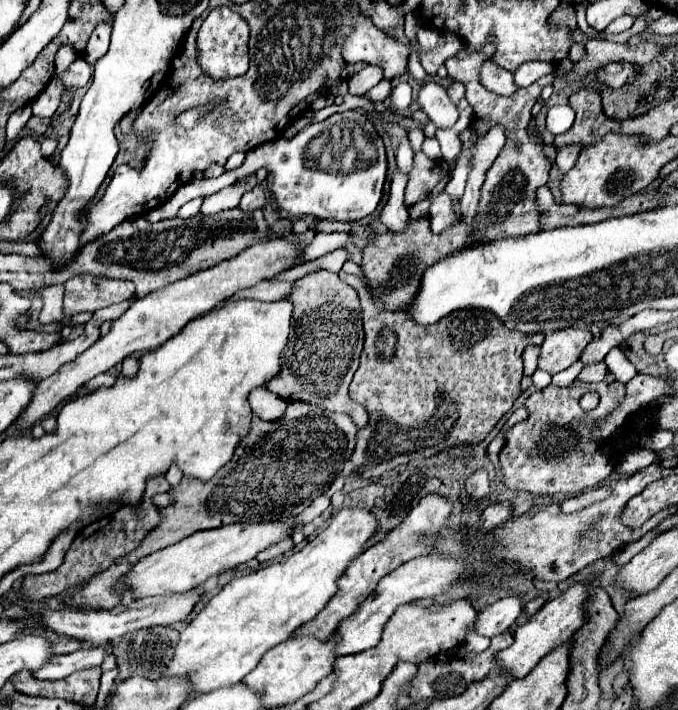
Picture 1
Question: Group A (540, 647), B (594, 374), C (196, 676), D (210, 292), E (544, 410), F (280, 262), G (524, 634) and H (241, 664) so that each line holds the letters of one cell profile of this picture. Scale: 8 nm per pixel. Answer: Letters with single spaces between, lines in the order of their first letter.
A G
B
C H
D F
E

